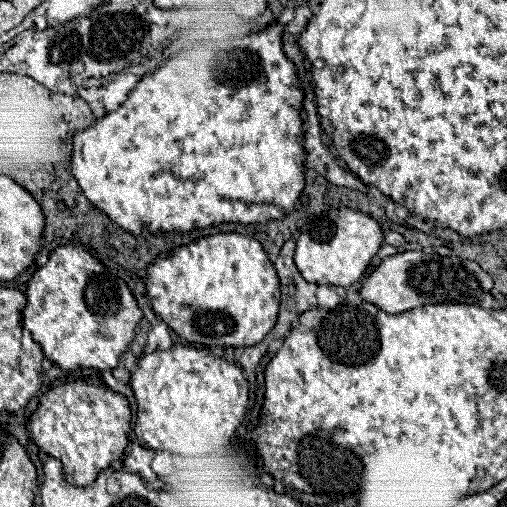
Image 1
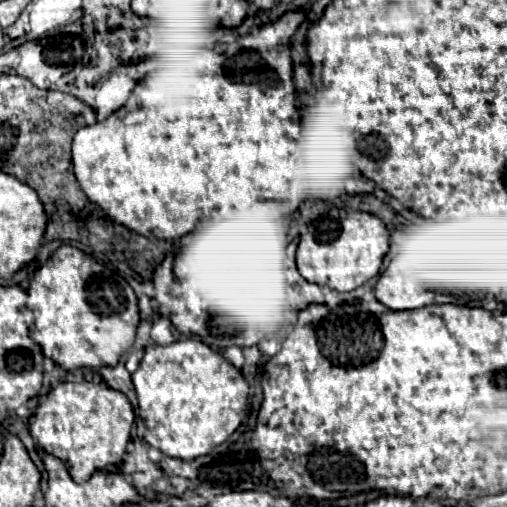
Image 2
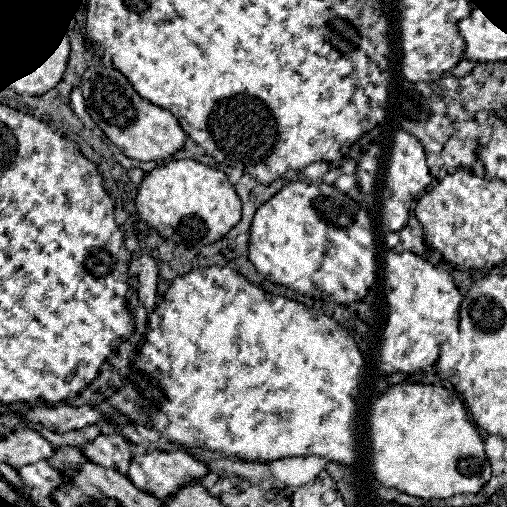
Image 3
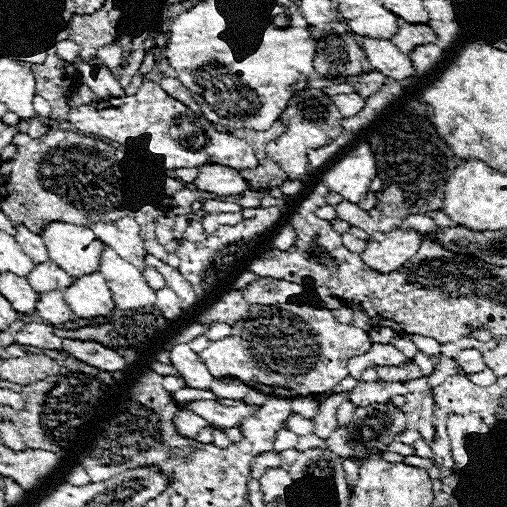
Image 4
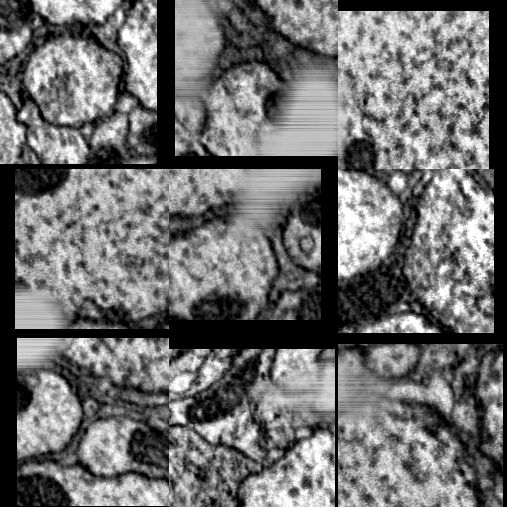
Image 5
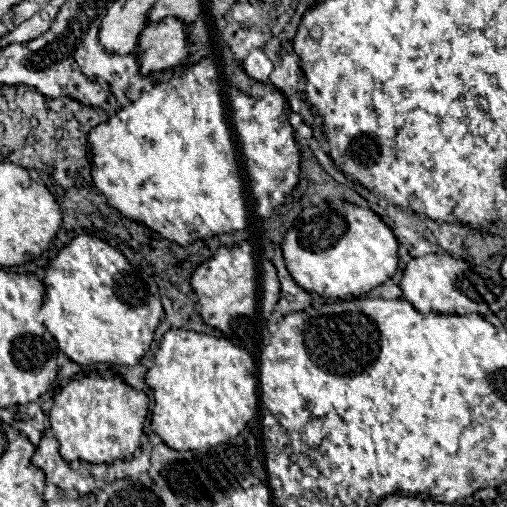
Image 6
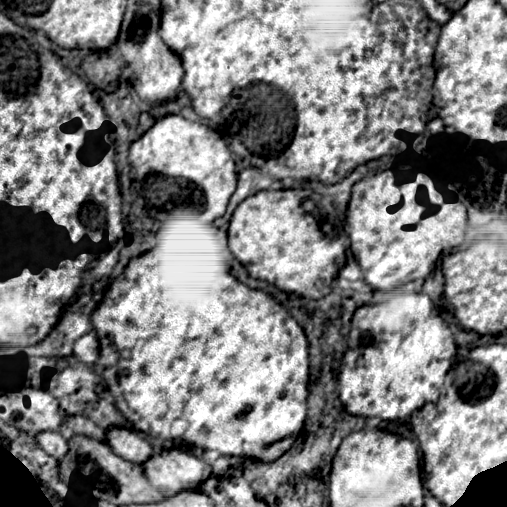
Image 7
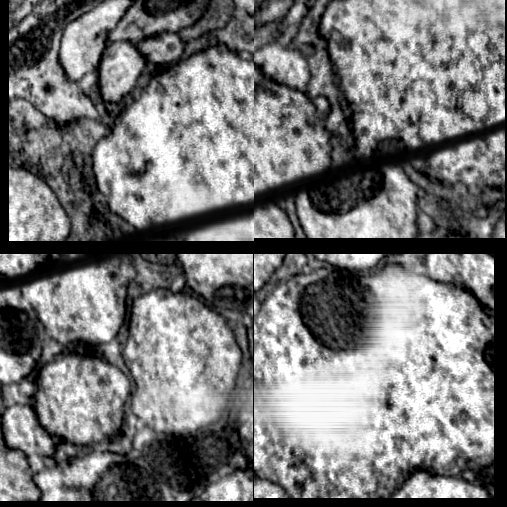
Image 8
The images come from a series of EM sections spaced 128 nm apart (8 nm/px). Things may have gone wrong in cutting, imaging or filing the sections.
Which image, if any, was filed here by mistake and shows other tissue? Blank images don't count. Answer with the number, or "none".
4

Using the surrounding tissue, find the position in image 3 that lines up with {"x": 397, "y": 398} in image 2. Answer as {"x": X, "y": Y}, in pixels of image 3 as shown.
{"x": 245, "y": 53}

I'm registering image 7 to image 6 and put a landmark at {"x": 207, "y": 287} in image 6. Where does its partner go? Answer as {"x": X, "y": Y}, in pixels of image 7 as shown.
{"x": 323, "y": 284}

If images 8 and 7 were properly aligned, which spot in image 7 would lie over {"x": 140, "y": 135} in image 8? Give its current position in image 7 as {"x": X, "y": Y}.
{"x": 233, "y": 427}

